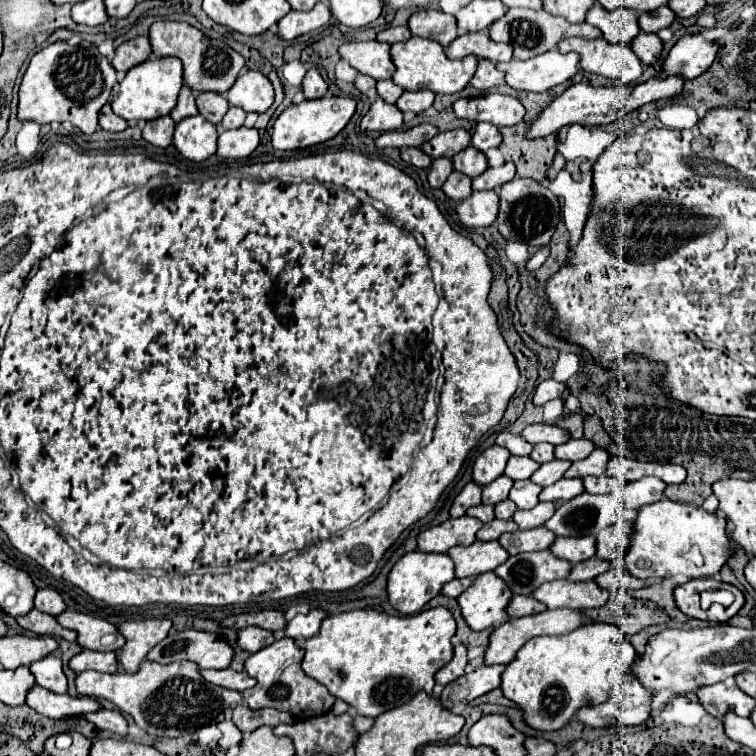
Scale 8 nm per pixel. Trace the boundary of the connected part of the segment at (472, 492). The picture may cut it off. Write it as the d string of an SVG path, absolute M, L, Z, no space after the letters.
M474 481L466 483L464 489L454 497L452 507L450 507L450 517L462 517L466 513L468 507L480 505L480 485L476 485Z

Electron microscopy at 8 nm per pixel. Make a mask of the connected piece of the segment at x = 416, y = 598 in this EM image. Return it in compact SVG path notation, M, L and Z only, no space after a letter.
M420 549L404 553L388 573L388 601L402 615L418 613L450 579L454 579L454 563L446 553L422 553Z

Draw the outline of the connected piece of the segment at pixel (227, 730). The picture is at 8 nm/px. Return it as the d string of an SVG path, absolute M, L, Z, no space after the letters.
M222 721L222 723L218 723L218 729L222 731L222 737L220 737L220 741L218 741L220 747L230 749L230 747L240 745L242 733L240 733L240 729L238 729L232 721Z

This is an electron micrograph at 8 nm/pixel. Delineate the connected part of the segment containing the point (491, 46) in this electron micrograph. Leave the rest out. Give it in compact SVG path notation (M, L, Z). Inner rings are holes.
M462 33L458 39L454 39L446 47L446 55L450 59L462 59L466 55L478 55L480 59L490 59L494 63L498 61L510 61L512 49L510 45L496 43L490 39L488 33Z

